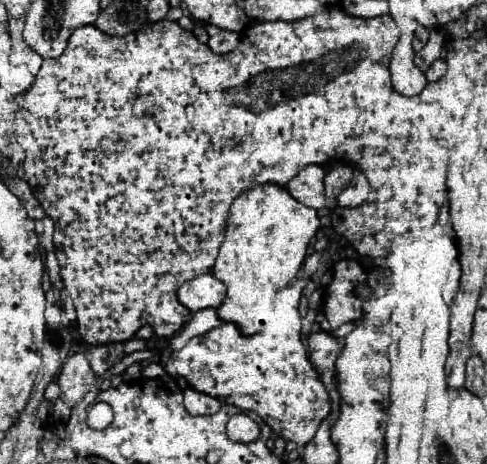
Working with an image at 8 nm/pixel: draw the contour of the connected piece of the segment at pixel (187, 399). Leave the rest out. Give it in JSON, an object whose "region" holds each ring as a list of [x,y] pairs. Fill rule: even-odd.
{"region":[[[186,390],[184,392],[184,406],[186,406],[188,414],[204,416],[204,414],[214,414],[220,408],[220,402],[216,398],[206,396],[206,394],[200,394],[200,392],[194,392],[194,390]]]}

